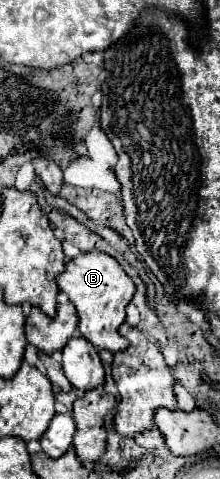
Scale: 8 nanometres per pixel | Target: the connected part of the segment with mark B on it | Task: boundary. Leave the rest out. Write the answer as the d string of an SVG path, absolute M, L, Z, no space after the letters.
M90 251L66 263L66 271L58 277L58 287L70 299L78 313L78 331L96 349L108 349L110 353L126 351L128 341L118 333L118 327L126 319L126 307L134 297L134 283L114 257Z

